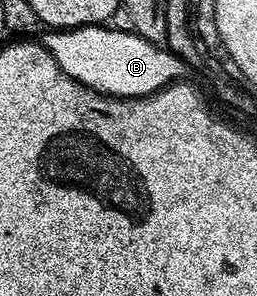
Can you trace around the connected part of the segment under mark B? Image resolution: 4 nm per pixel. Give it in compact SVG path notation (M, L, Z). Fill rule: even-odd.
M86 25L82 28L47 31L41 44L69 77L87 88L111 96L144 96L175 83L190 70L186 61L170 49L152 44L137 33L116 31L109 26Z

